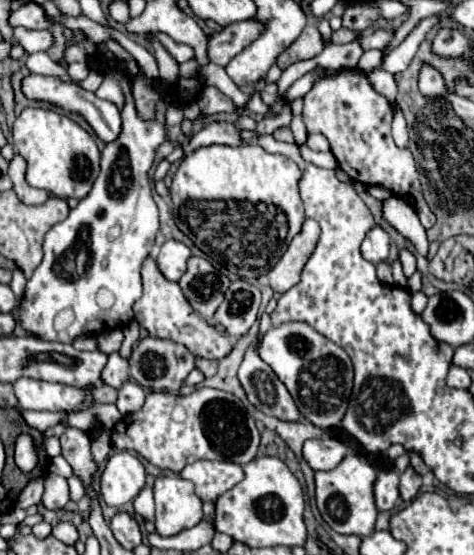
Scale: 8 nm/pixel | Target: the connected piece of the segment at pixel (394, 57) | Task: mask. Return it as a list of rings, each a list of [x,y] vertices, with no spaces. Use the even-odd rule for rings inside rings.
[[[437,17],[423,19],[397,49],[393,49],[391,53],[387,53],[387,55],[383,57],[383,63],[381,63],[379,69],[385,69],[385,71],[389,71],[389,73],[393,73],[393,75],[399,73],[401,69],[407,69],[407,67],[409,67],[409,61],[411,61],[413,55],[417,53],[419,43],[423,41],[425,33],[427,33],[433,25],[437,25],[437,23],[439,23]]]

